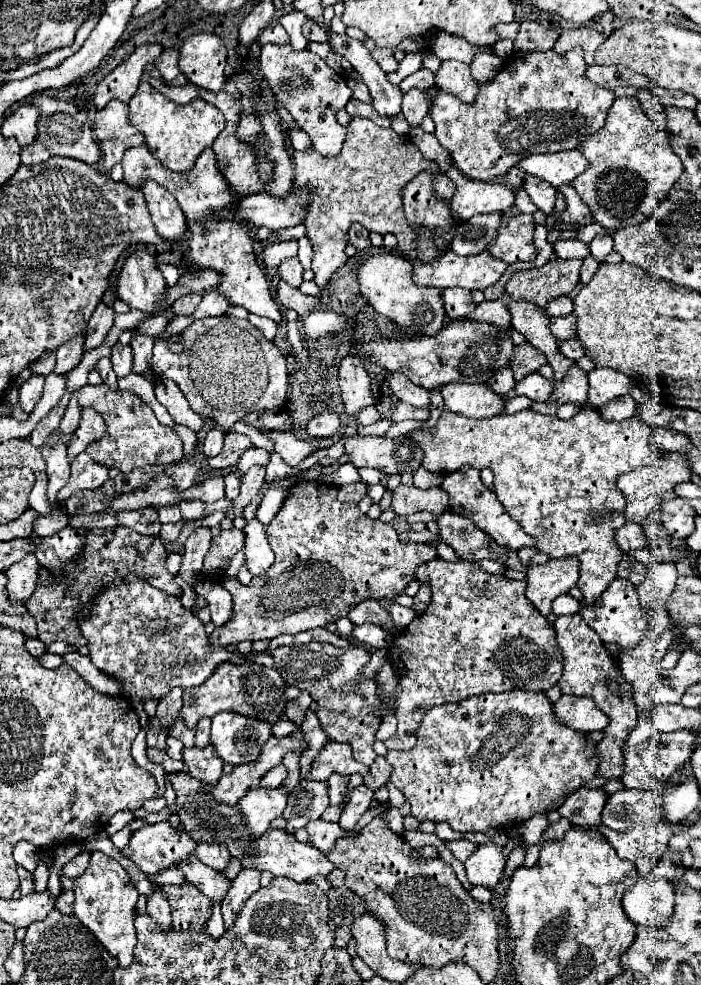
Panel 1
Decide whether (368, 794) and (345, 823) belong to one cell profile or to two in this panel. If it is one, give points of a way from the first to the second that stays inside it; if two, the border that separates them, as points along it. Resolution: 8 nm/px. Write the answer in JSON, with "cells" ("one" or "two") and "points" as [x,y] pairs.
{"cells":"one","points":[[359,809]]}

